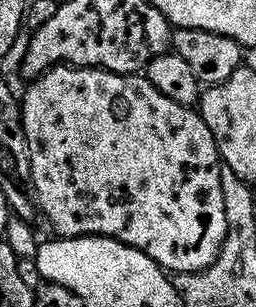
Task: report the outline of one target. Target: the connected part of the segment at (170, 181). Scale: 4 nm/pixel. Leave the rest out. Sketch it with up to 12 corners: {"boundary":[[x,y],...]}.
{"boundary":[[57,67],[22,97],[57,238],[169,274],[228,234],[195,108]]}

